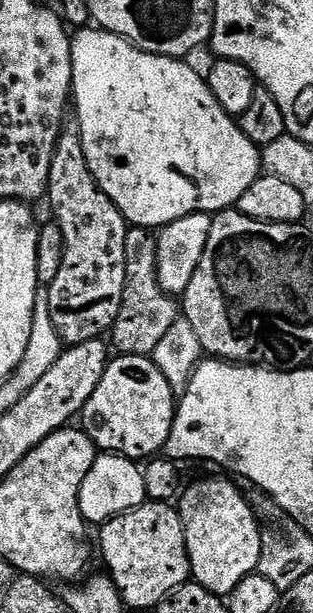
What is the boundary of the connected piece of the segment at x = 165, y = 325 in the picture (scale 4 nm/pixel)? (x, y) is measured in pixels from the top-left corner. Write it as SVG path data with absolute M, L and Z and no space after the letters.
M129 226L126 233L126 289L122 293L122 309L118 309L118 317L112 322L110 332L115 354L150 357L177 317L177 300L164 292L162 285L158 285L156 235L149 228Z

